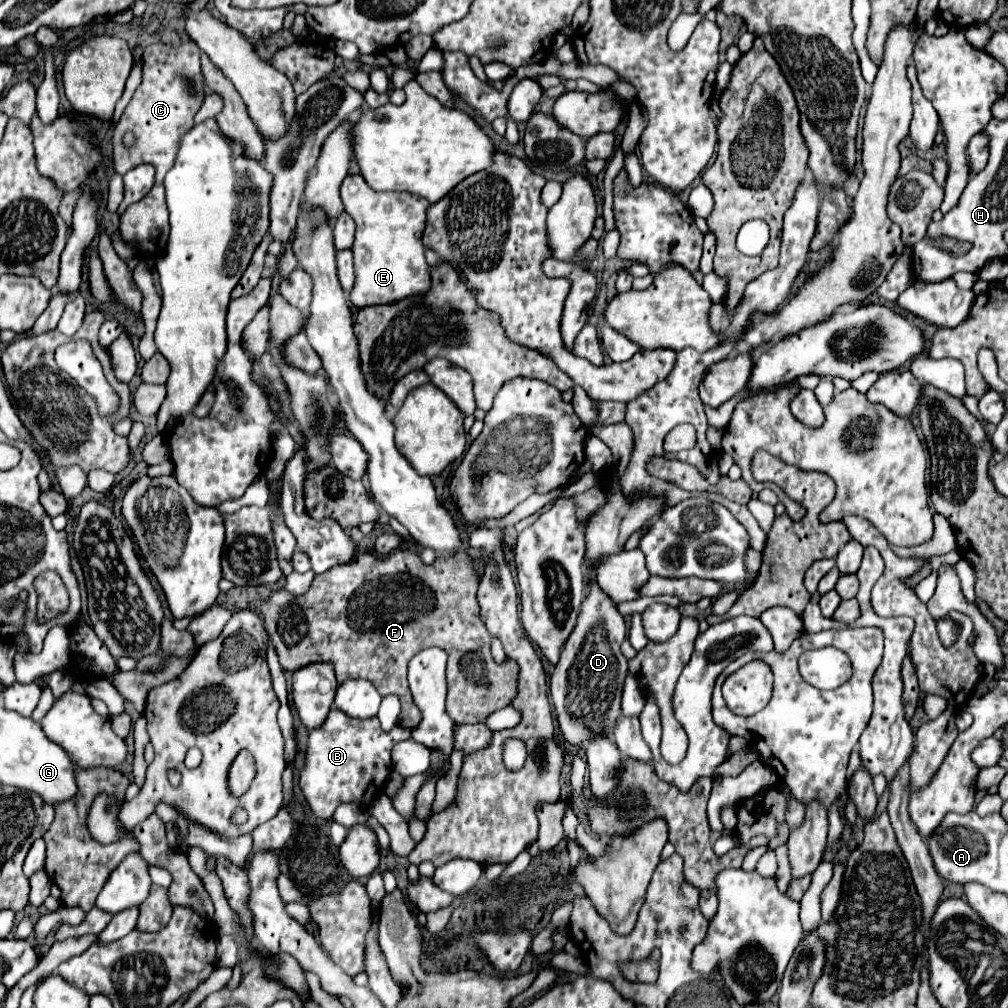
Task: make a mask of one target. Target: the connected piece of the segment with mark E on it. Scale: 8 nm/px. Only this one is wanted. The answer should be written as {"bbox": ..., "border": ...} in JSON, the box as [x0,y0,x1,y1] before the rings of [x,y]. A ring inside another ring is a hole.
{"bbox":[340,175,430,309],"border":[[[348,175],[344,179],[340,197],[344,211],[356,223],[352,245],[356,279],[350,291],[350,303],[356,309],[390,305],[392,301],[402,301],[430,289],[430,267],[422,245],[426,209],[430,203],[410,193],[376,193],[360,175]]]}

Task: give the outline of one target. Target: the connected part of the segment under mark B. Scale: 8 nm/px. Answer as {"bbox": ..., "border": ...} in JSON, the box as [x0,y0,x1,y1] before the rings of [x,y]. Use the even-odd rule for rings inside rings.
{"bbox":[298,707,410,819],"border":[[[332,707],[324,725],[310,733],[306,763],[298,775],[298,785],[314,817],[330,819],[340,803],[370,807],[372,801],[384,793],[384,783],[392,773],[392,747],[408,737],[410,731],[400,725],[396,725],[390,733],[384,733],[376,717],[368,721],[352,719],[340,709]]]}

